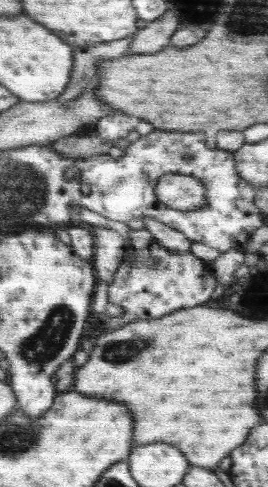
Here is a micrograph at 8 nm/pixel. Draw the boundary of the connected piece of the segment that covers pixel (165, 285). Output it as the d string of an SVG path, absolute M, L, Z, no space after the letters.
M146 229L132 230L131 233L127 234L127 246L124 256L107 288L108 302L120 306L124 313L118 317L103 318L102 329L106 329L106 332L108 332L120 329L132 321L158 319L167 316L172 311L179 312L182 309L195 308L200 303L210 299L210 295L214 291L214 285L216 285L214 275L208 263L193 254L181 255L169 251L166 247L160 245Z

